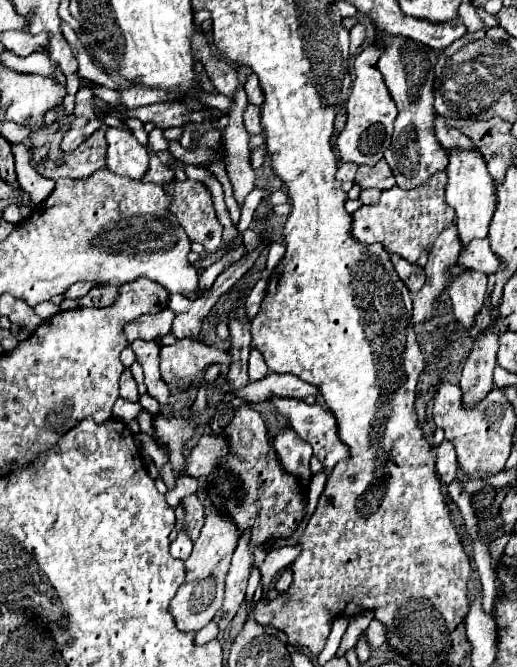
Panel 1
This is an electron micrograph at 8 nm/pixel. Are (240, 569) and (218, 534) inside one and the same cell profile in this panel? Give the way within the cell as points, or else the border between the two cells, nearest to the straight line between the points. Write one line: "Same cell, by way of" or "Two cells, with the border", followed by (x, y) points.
Two cells, with the border (212, 622), (216, 612), (222, 608), (225, 598), (226, 574), (230, 569), (231, 561), (238, 545), (239, 535)

